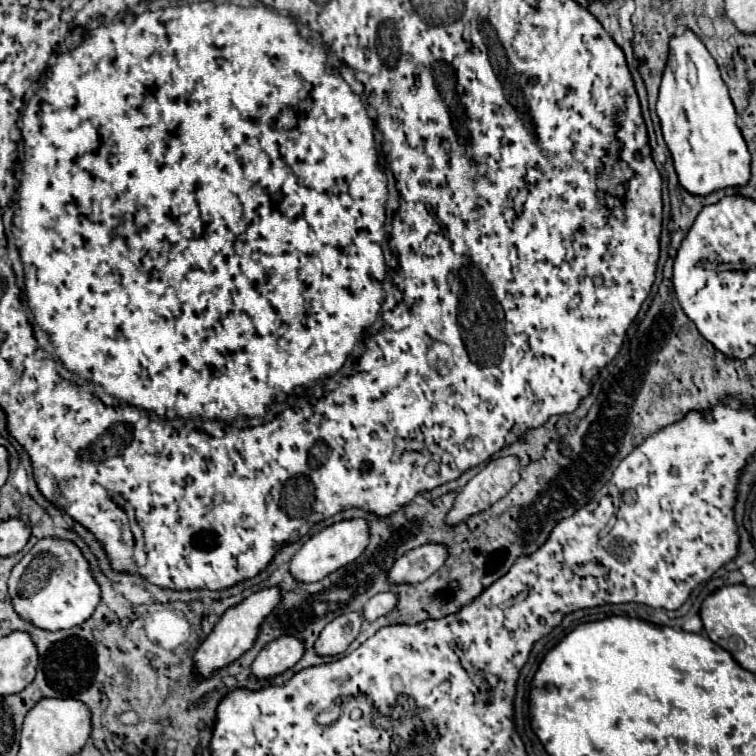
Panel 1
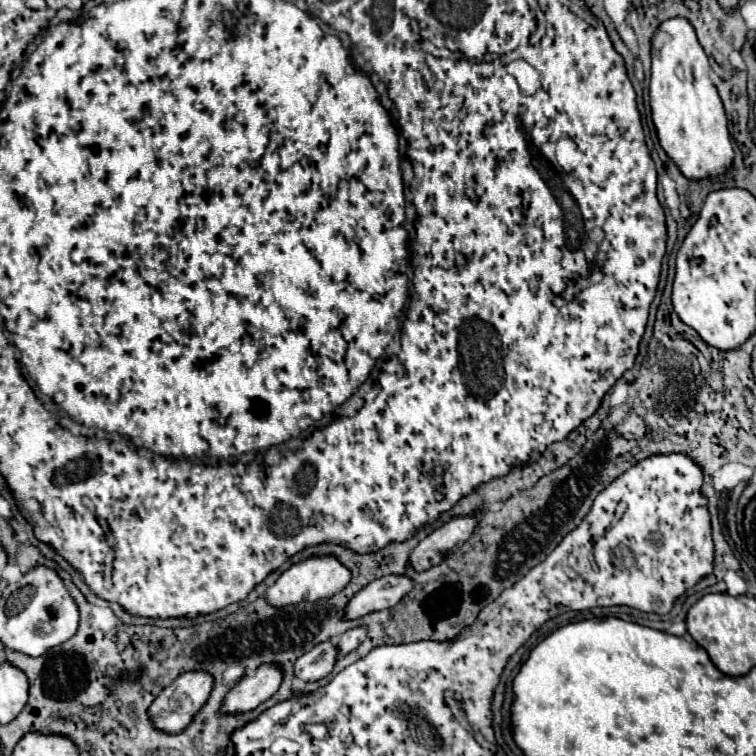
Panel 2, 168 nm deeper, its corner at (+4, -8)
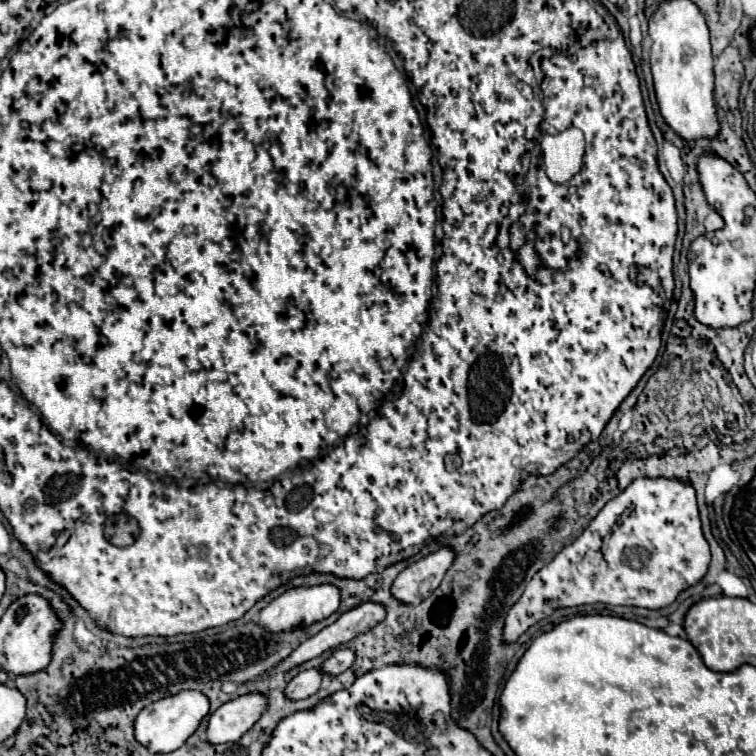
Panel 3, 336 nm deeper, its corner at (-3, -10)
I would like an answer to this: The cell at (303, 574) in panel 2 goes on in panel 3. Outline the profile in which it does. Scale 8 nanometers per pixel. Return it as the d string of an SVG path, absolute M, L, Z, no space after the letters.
M322 584L322 586L312 586L312 588L292 588L286 590L282 596L272 600L258 618L258 624L266 632L282 632L282 630L294 630L298 626L306 628L312 626L314 622L320 622L328 618L332 612L336 612L340 606L340 594L338 588L332 584Z

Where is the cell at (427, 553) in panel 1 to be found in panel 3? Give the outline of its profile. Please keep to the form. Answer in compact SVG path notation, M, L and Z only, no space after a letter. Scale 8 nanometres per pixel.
M374 602L360 604L358 608L344 612L334 624L326 626L316 636L308 638L304 644L300 644L288 658L278 662L278 666L274 666L272 672L286 674L288 670L308 662L328 650L336 650L340 644L352 640L354 636L364 634L366 630L372 630L382 618L384 618L384 608L380 604L374 604Z

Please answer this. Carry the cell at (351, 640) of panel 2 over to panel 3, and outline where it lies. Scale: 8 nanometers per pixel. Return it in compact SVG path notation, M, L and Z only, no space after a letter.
M338 648L338 650L334 650L332 656L320 666L320 670L322 670L322 674L328 674L330 678L334 678L334 676L346 672L352 664L354 664L354 652L348 650L348 648L346 648L346 650Z

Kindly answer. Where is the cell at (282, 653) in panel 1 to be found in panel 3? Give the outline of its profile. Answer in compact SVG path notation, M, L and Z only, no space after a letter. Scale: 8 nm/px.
M246 694L226 702L210 716L206 742L210 742L212 746L238 742L238 738L242 738L242 734L246 734L246 730L250 730L254 722L262 716L266 704L268 700L264 694Z

